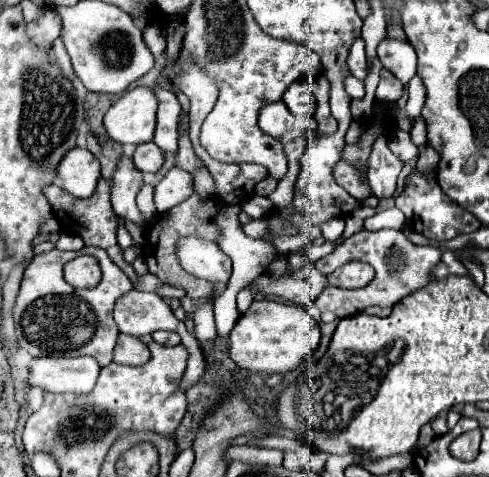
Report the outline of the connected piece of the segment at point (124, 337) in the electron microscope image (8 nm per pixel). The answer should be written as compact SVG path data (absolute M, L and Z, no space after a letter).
M119 334L117 346L115 346L115 358L117 364L127 364L127 366L141 366L149 360L149 348L135 336L129 334Z

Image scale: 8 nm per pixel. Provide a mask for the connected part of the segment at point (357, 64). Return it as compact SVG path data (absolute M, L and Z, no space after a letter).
M357 36L351 44L351 50L349 50L349 56L347 56L347 66L349 66L353 76L357 76L359 80L365 78L365 74L367 74L367 56L365 56L365 40L361 36Z

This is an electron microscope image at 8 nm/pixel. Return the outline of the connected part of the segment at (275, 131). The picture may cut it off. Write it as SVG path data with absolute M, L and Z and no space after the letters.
M271 102L267 106L261 108L259 112L259 128L275 138L281 138L283 132L291 130L295 116L285 108L285 104L279 102Z

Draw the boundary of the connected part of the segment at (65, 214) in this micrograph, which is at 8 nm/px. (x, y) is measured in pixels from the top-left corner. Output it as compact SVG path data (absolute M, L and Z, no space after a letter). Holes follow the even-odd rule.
M101 178L99 184L97 184L97 190L91 198L87 200L79 200L79 198L73 198L73 196L67 196L67 192L63 192L59 186L55 184L49 184L47 188L43 188L43 194L45 198L49 200L51 208L53 208L53 214L57 216L59 224L61 224L61 230L67 232L67 234L75 234L75 236L81 236L85 246L99 246L103 248L105 252L109 252L109 258L127 274L127 278L133 282L133 288L135 290L145 290L145 292L155 292L159 286L163 286L159 282L159 278L151 276L151 274L143 274L139 276L131 264L127 264L123 260L123 252L117 244L117 216L113 214L111 210L111 202L109 202L109 180ZM139 280L139 282L137 282Z

